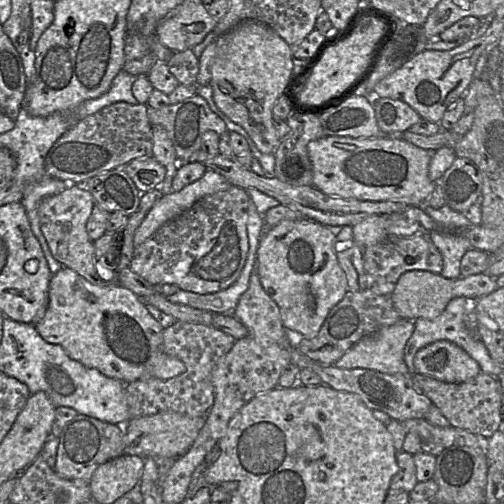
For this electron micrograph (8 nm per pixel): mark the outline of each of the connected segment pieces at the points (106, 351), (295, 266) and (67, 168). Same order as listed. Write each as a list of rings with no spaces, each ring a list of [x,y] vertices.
[[[62,267],[50,278],[48,297],[45,314],[34,327],[46,342],[60,345],[71,359],[125,384],[145,378],[168,380],[185,372],[181,360],[164,353],[164,328],[131,290],[120,284],[100,287]]]
[[[310,219],[282,220],[274,227],[267,227],[261,237],[257,251],[257,271],[261,284],[279,306],[283,326],[294,336],[316,336],[330,310],[348,291],[346,275],[337,257],[335,230]]]
[[[119,101],[77,120],[47,153],[46,174],[67,183],[81,184],[103,172],[125,167],[135,158],[153,156],[152,125],[147,110],[146,103],[130,104]]]

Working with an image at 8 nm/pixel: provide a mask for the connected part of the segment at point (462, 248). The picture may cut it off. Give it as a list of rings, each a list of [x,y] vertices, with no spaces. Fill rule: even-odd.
[[[434,230],[430,236],[443,258],[440,275],[451,280],[458,279],[461,276],[462,257],[472,248],[470,241],[465,236],[450,231]]]

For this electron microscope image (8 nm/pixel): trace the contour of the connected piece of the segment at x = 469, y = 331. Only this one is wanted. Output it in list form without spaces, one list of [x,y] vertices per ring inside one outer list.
[[[456,297],[447,304],[445,310],[438,317],[434,319],[419,318],[414,320],[415,329],[412,336],[407,341],[404,353],[405,363],[408,369],[410,369],[410,372],[412,365],[414,365],[414,357],[420,349],[436,341],[447,340],[464,349],[475,359],[481,368],[481,372],[498,378],[501,369],[491,358],[474,325],[472,315],[472,303],[474,301],[475,300],[469,300],[464,297]]]

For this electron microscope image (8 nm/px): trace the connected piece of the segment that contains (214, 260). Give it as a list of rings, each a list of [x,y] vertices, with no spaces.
[[[236,185],[204,196],[135,247],[129,267],[155,286],[176,284],[181,290],[198,294],[227,289],[239,278],[246,263],[250,200],[247,190]]]

